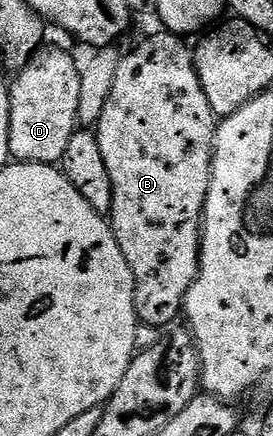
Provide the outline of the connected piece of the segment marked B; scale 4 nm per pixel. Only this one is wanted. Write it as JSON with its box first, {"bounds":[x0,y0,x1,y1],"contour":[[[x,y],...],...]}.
{"bounds":[95,31,219,327],"contour":[[[160,31],[161,33],[157,33],[154,37],[149,37],[145,42],[142,43],[141,46],[138,47],[137,50],[134,51],[133,54],[126,56],[124,60],[122,60],[121,66],[119,67],[119,71],[115,75],[115,87],[111,87],[111,93],[107,98],[106,106],[103,107],[102,117],[97,121],[95,126],[95,132],[97,138],[99,139],[99,151],[103,151],[103,160],[107,163],[107,175],[111,175],[111,187],[113,188],[113,211],[111,214],[111,224],[113,226],[113,234],[115,235],[115,239],[119,243],[119,251],[123,251],[123,259],[127,259],[127,263],[131,267],[131,275],[135,279],[135,307],[137,308],[137,320],[138,322],[147,324],[147,325],[155,325],[158,327],[164,327],[164,325],[169,325],[172,323],[176,317],[179,317],[179,314],[182,312],[185,296],[187,295],[187,291],[191,287],[191,283],[195,283],[195,279],[197,278],[197,272],[199,271],[199,267],[201,266],[201,222],[205,216],[205,204],[207,203],[207,191],[209,190],[209,185],[213,181],[213,144],[215,143],[215,139],[217,138],[217,127],[219,124],[218,114],[215,112],[214,102],[211,100],[210,94],[207,92],[207,87],[205,84],[201,82],[201,75],[197,68],[197,62],[195,60],[195,53],[192,48],[189,49],[184,45],[186,43],[180,36],[177,36],[174,33],[170,33],[168,31]]]}

